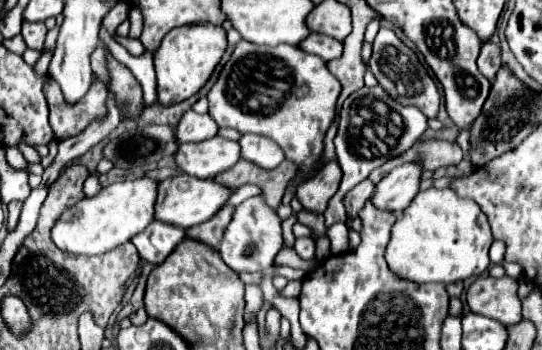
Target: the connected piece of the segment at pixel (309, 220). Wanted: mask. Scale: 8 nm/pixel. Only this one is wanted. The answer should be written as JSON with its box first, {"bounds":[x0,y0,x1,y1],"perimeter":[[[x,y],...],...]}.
{"bounds":[298,210,326,238],"perimeter":[[[300,210],[300,212],[298,212],[298,222],[302,222],[302,224],[310,226],[310,228],[314,230],[314,238],[326,232],[324,216],[322,216],[322,214],[308,214],[306,210]]]}

